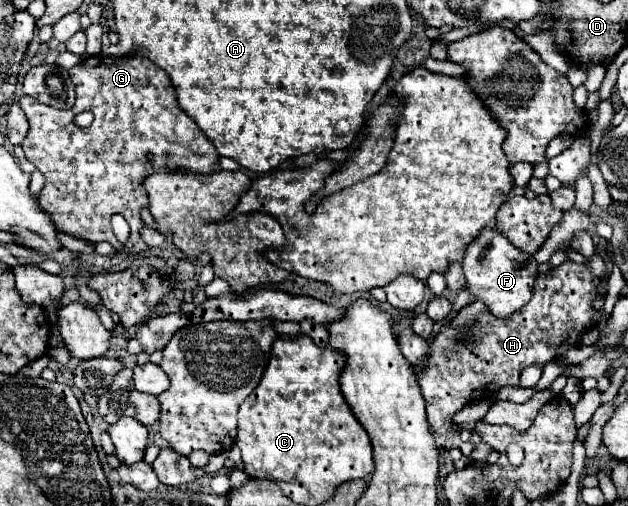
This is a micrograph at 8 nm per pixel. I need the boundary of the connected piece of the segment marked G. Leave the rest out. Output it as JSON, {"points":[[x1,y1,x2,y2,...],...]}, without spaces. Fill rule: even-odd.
{"points":[[93,55,85,59,83,63,69,69,69,75,75,83,77,99,71,109,53,109,49,105,39,103,33,97,19,97,19,105,27,115,29,121,29,133,23,139,21,147,25,151,25,157,43,173,45,187,39,195,39,205,53,217,53,223,57,229,71,233,73,237,97,243,97,241,109,241,115,251,129,251,129,253,141,253,147,249,147,245,141,241,139,229,141,229,141,215,139,211,147,207,147,193,141,187,141,179,153,173,159,167,179,167,189,169,193,173,213,173,219,171,219,153,211,145,211,141,205,137,205,133,199,129,199,125,179,107,175,89,171,85,169,75,151,63,143,55,125,55,125,57,109,57,109,55],[91,111,95,115,95,121,81,129,73,123,73,117,77,113],[119,213,127,219,131,225,131,235,127,243,119,243,111,229,111,215]]}

